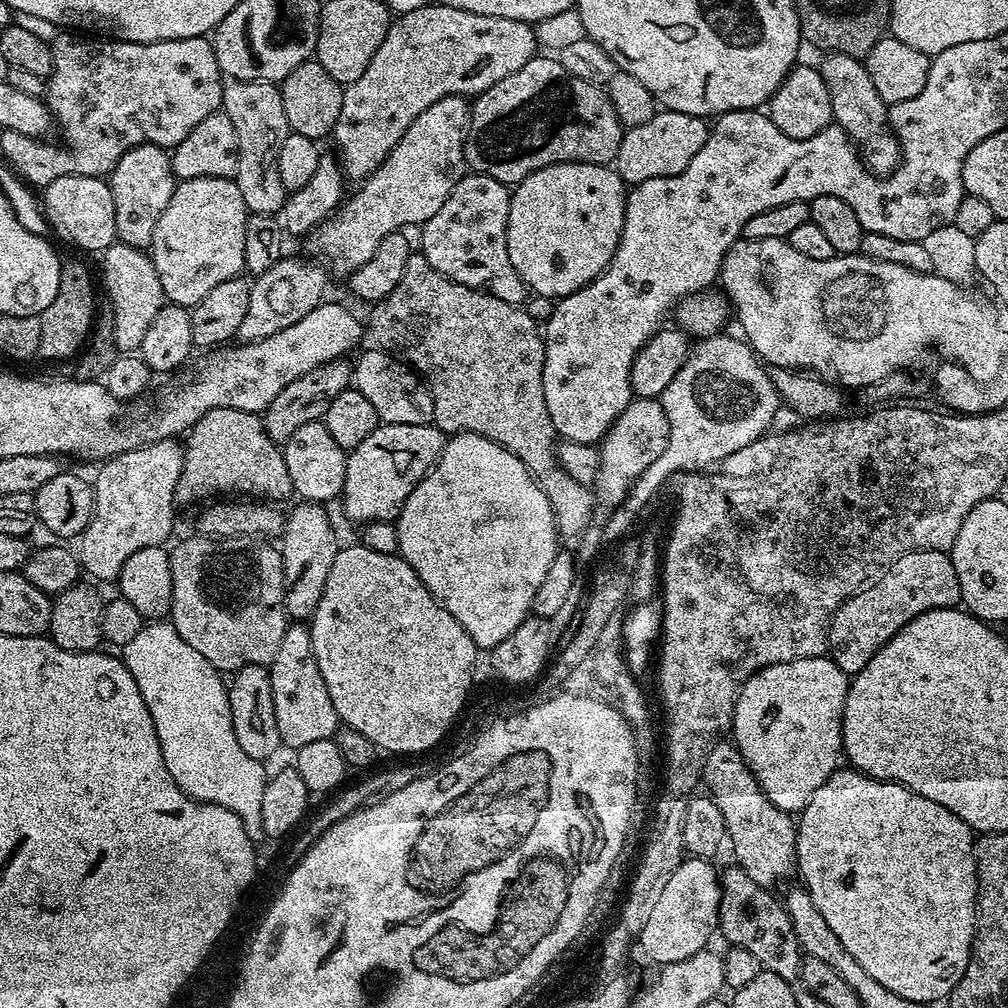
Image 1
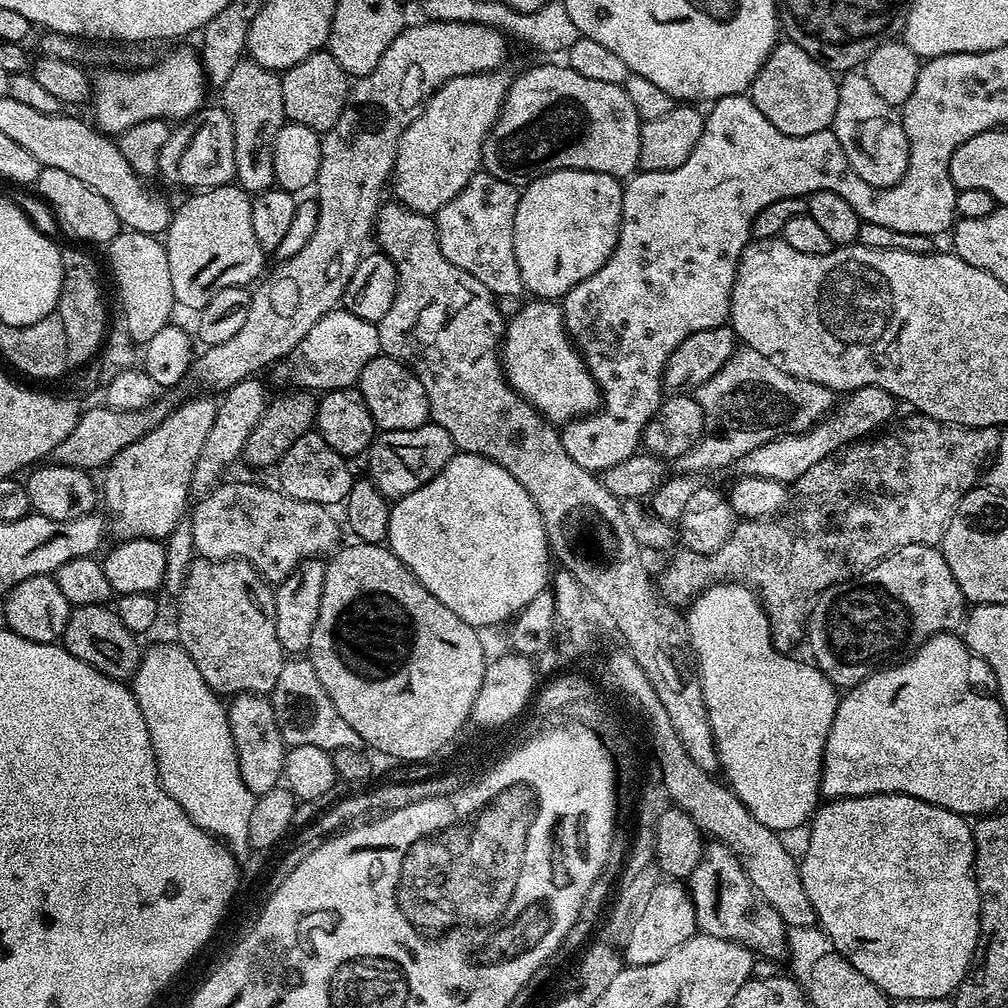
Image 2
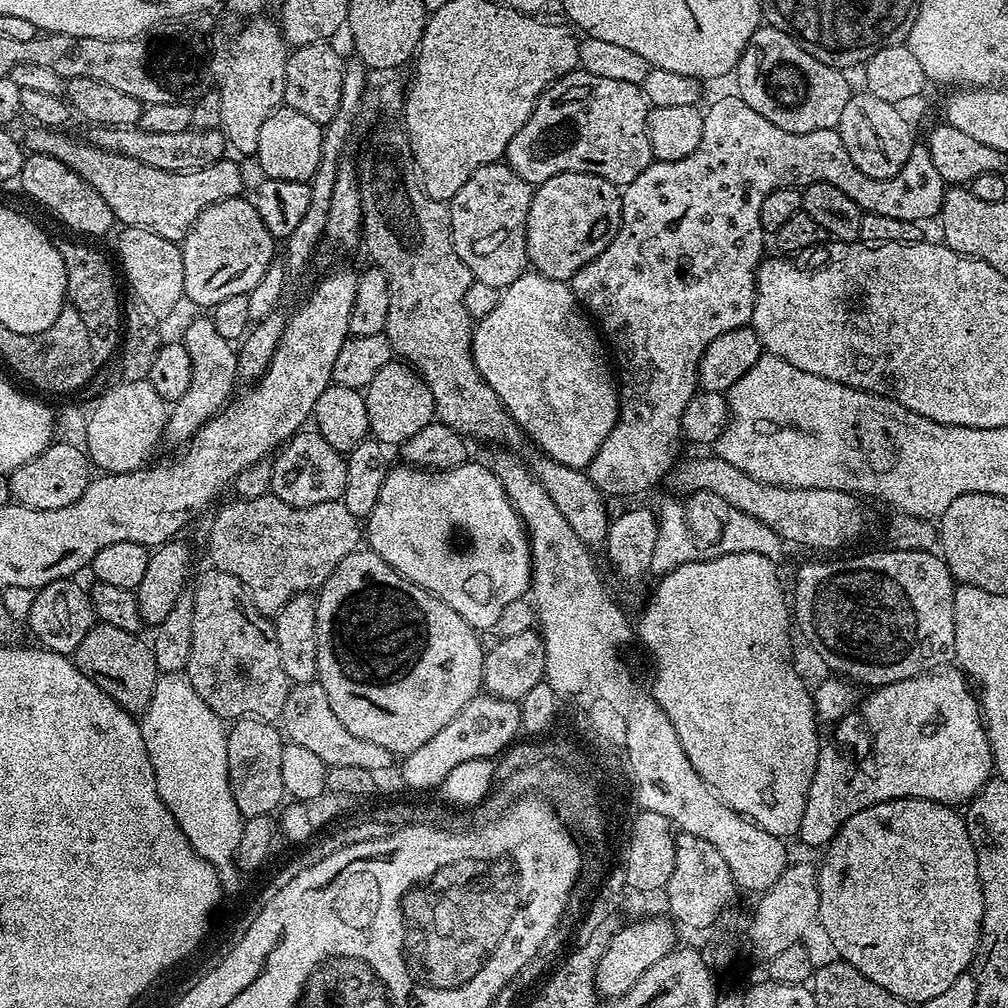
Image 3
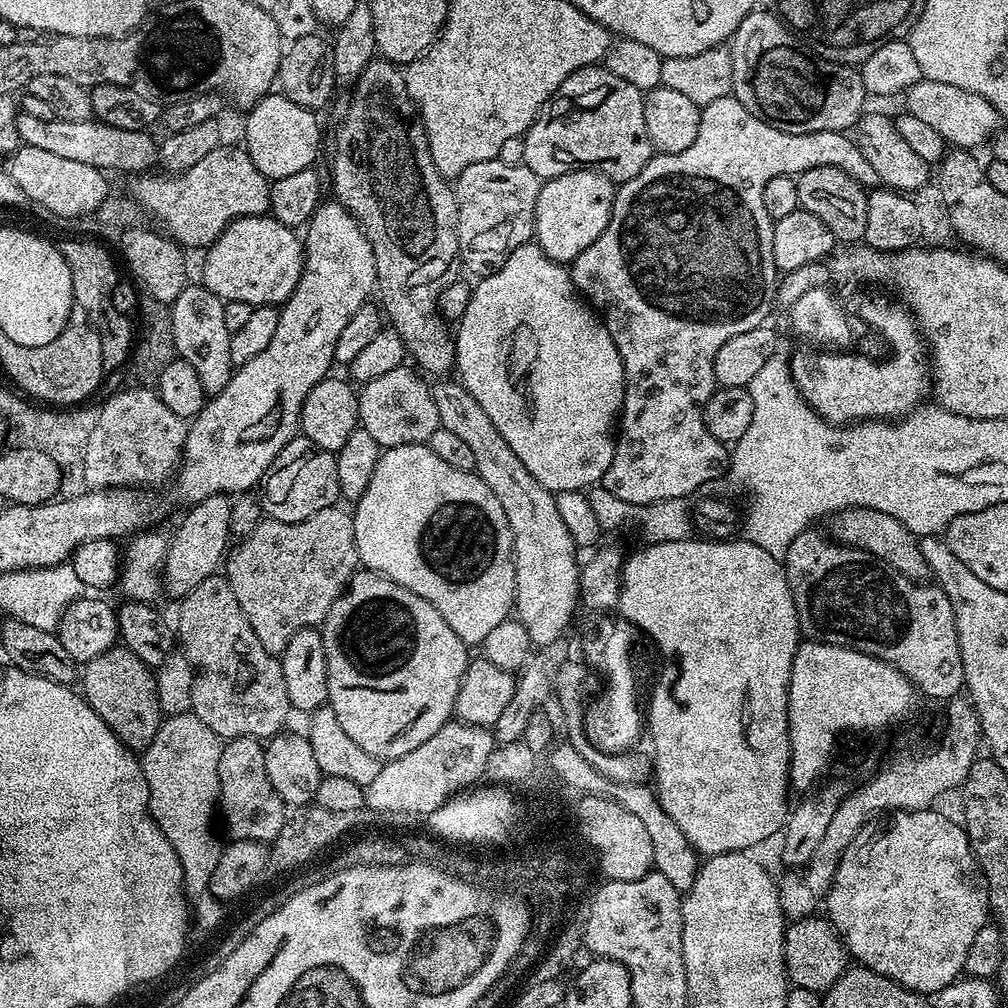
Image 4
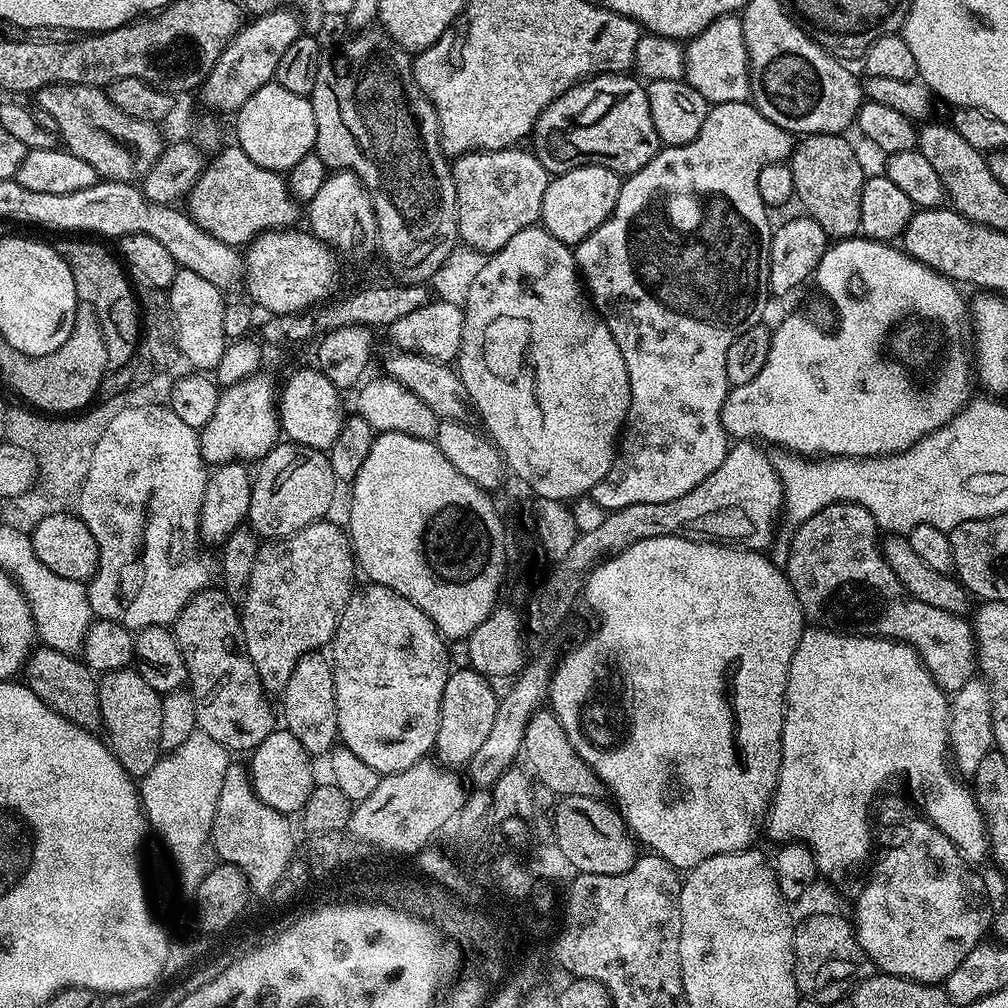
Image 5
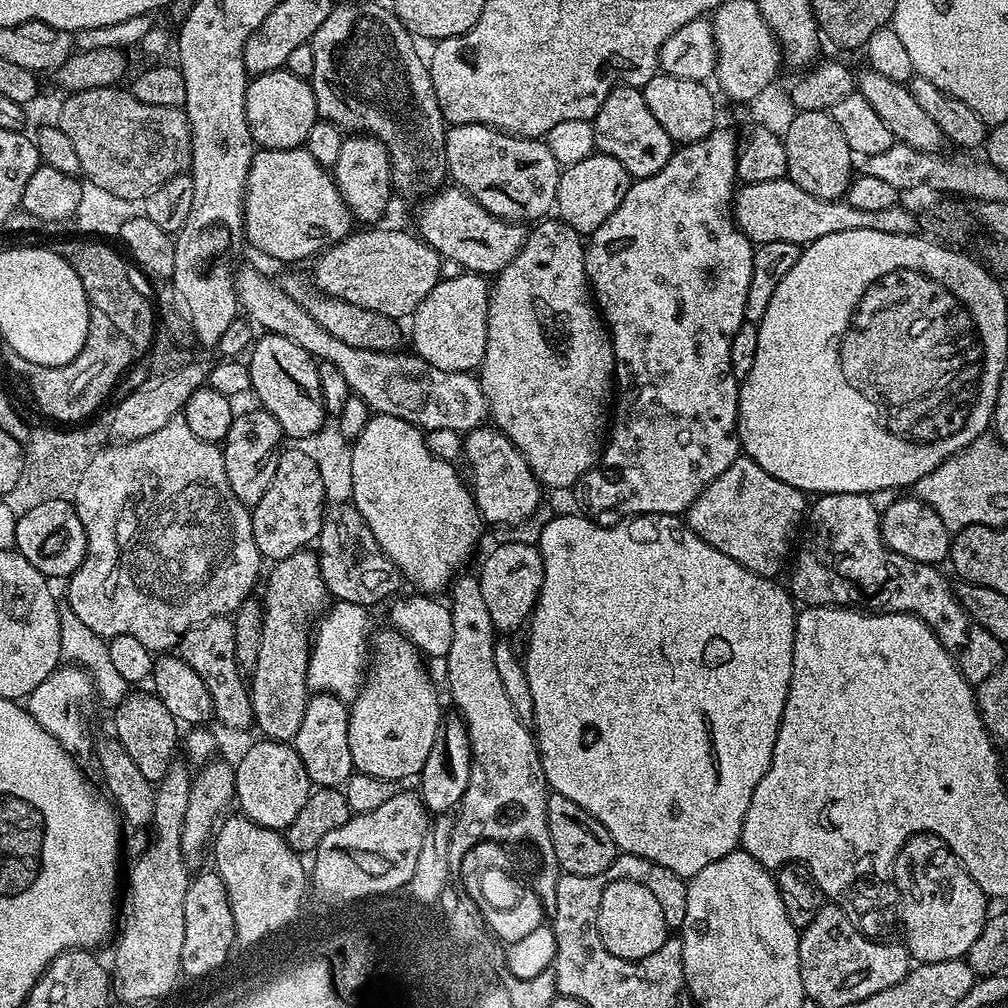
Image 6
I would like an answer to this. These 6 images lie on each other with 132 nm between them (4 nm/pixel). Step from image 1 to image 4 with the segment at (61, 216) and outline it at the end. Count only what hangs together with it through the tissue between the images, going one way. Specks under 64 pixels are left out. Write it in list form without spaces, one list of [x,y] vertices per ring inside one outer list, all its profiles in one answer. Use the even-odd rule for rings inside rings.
[[[25,144],[11,153],[6,167],[10,178],[18,190],[22,190],[25,201],[38,204],[53,212],[56,216],[80,216],[83,212],[95,213],[109,199],[109,177],[94,166],[86,166],[86,162],[74,162],[62,158],[47,150]]]

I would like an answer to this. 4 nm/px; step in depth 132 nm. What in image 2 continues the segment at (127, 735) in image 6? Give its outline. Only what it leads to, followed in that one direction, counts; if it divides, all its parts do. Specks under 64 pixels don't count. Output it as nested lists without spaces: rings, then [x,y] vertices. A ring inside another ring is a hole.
[[[95,604],[94,606],[73,607],[68,615],[68,625],[62,637],[62,646],[74,658],[82,658],[90,666],[97,668],[102,674],[121,682],[131,681],[140,665],[142,647],[137,633],[126,630],[122,622],[116,617],[111,607]]]

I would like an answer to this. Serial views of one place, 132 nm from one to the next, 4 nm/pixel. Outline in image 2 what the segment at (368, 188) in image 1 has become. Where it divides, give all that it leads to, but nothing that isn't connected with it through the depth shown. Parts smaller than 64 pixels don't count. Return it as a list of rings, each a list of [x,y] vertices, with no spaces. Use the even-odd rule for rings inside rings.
[[[504,70],[475,72],[450,78],[428,99],[418,118],[414,118],[414,122],[410,122],[402,134],[398,150],[394,153],[396,167],[392,169],[390,188],[396,191],[395,199],[399,203],[415,212],[434,214],[464,189],[466,182],[470,182],[470,178],[481,167],[482,146],[492,123],[500,116],[500,107],[504,104],[509,83],[510,76]]]

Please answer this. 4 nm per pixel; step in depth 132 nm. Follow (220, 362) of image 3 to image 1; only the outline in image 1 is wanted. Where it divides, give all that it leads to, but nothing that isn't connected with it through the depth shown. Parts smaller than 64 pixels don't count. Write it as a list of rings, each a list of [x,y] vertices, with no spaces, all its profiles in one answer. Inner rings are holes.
[[[169,438],[167,440],[153,440],[145,442],[138,448],[132,448],[128,452],[123,452],[117,456],[109,456],[107,460],[99,465],[100,473],[97,474],[96,480],[94,479],[94,495],[96,497],[96,510],[92,513],[92,521],[86,526],[86,530],[80,533],[78,537],[78,555],[80,557],[80,566],[85,573],[88,572],[93,576],[91,579],[96,580],[112,580],[112,582],[119,581],[120,571],[122,566],[126,566],[126,558],[130,558],[130,554],[135,554],[137,550],[142,550],[146,546],[164,546],[169,543],[168,535],[172,532],[172,527],[176,524],[176,511],[178,505],[176,503],[176,487],[178,486],[178,478],[184,469],[184,450],[175,439]]]

